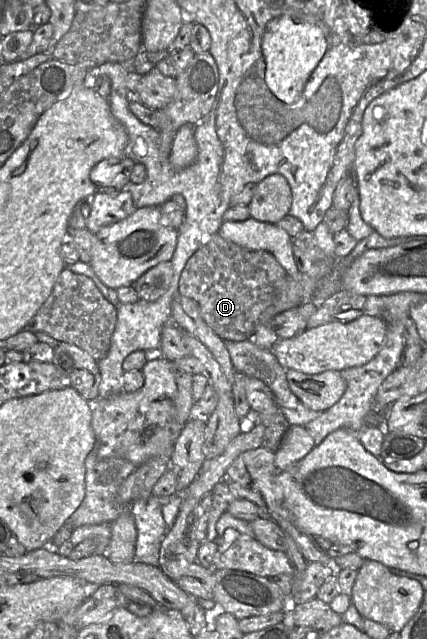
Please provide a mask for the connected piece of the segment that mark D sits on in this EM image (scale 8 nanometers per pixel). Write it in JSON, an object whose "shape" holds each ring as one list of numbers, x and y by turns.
{"shape":[[217,233,188,259,180,276,178,294,198,303,204,321,224,341,246,341,252,337,261,313,270,304,274,283,286,275,285,269,270,252,241,247]]}

